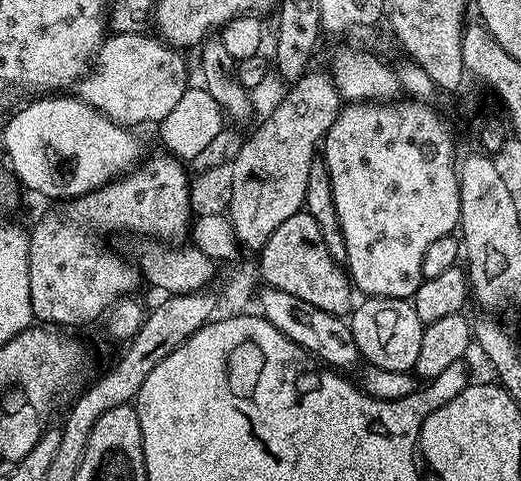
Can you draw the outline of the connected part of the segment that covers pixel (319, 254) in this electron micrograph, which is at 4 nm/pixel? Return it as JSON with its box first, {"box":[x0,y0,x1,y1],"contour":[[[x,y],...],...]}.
{"box":[258,211,353,315],"contour":[[[306,211],[297,212],[285,219],[285,223],[281,223],[281,227],[269,235],[258,257],[259,273],[268,286],[287,291],[298,299],[305,299],[322,311],[343,315],[352,308],[353,286],[350,276],[346,268],[330,255],[321,235],[321,227],[317,227],[317,219],[313,219],[313,215]]]}

